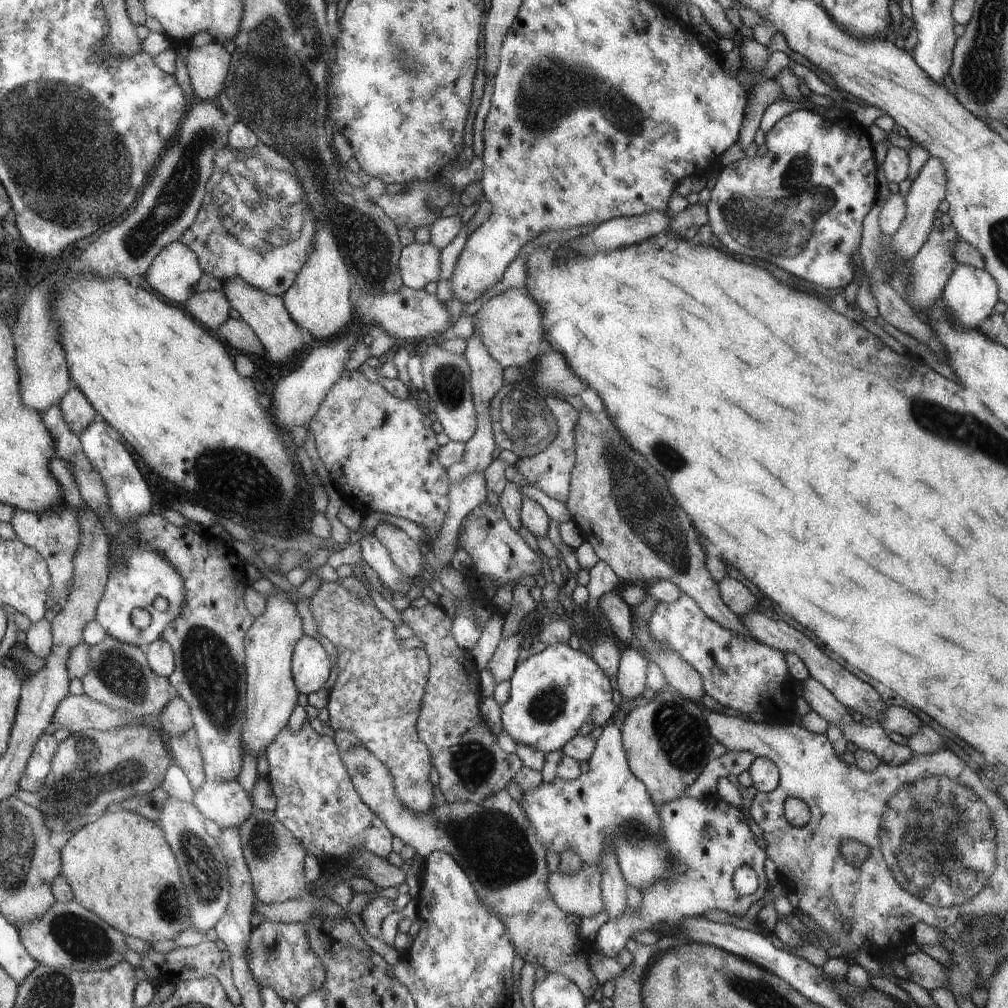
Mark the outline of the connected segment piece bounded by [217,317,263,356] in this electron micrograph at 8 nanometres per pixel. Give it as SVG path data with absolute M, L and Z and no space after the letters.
M228 318L217 330L221 338L224 338L228 345L231 345L233 349L236 349L238 353L244 355L256 354L260 356L263 352L263 345L256 337L256 334L252 331L250 326L246 325L243 319L235 320L234 318Z

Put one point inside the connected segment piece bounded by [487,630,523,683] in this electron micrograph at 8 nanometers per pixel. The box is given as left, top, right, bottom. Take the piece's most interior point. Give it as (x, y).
(505, 659)

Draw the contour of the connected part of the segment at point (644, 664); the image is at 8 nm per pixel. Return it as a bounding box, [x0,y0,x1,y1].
[617,646,650,699]

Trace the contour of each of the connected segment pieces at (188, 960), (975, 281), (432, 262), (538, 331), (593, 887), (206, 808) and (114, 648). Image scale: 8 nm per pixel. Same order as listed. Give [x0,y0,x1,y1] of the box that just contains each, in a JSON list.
[[141,936,241,1007],[941,265,999,329],[399,242,440,290],[474,288,547,369],[549,864,606,919],[193,780,254,828],[83,633,173,716]]

